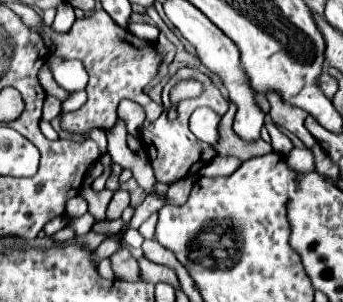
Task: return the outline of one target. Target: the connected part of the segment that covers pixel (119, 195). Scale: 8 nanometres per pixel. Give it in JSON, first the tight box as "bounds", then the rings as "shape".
{"bounds":[106,190,130,220],"shape":[[[116,190],[110,204],[108,204],[108,214],[106,214],[106,220],[116,220],[122,216],[122,210],[130,204],[130,198],[128,198],[128,192],[126,190]]]}

